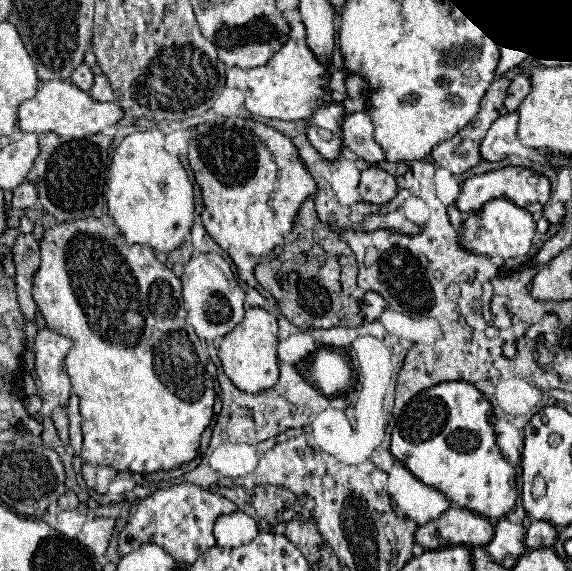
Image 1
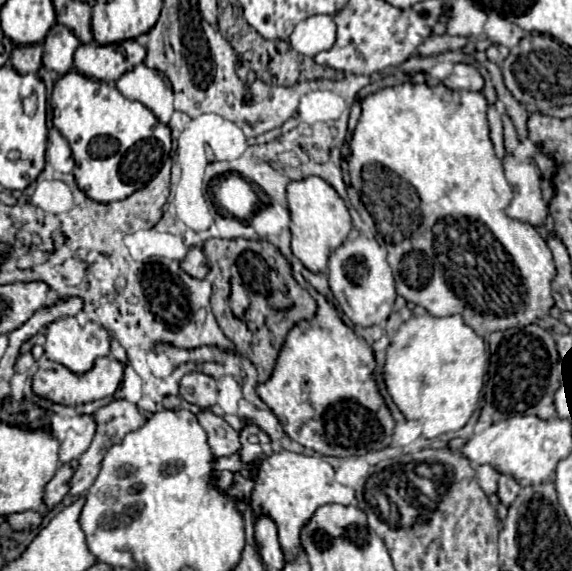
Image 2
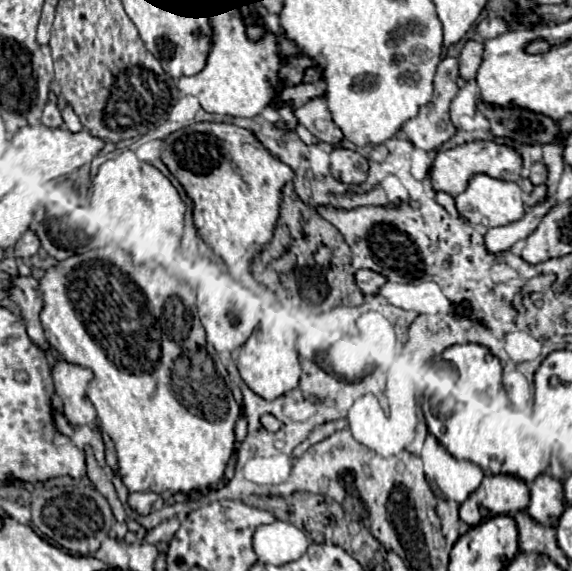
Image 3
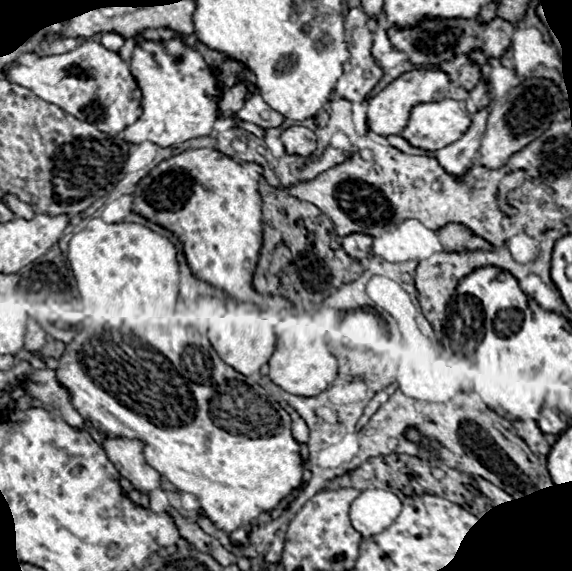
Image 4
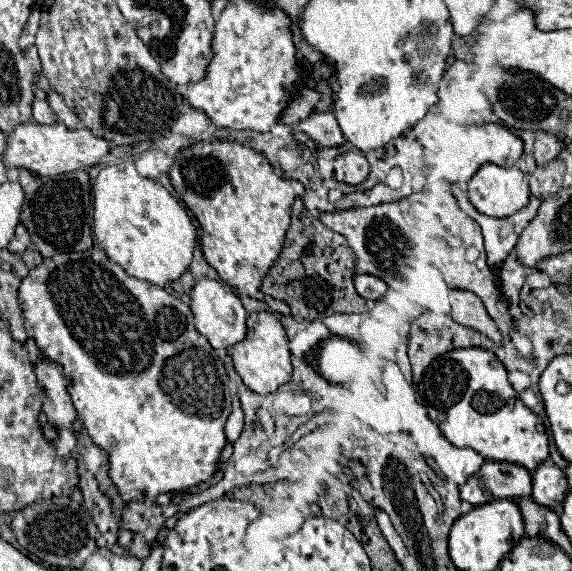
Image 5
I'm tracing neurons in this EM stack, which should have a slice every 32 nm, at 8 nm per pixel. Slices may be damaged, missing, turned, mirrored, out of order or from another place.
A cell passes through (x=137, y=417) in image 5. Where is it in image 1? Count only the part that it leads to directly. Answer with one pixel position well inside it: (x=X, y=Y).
(x=139, y=369)

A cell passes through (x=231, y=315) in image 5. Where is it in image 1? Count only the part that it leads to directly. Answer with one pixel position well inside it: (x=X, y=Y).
(x=215, y=301)

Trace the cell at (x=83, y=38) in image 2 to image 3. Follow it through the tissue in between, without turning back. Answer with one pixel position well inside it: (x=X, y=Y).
(x=534, y=539)

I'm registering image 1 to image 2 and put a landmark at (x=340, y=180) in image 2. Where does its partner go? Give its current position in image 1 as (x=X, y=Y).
(x=223, y=387)

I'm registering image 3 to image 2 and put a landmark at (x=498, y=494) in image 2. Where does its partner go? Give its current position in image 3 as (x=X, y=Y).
(x=59, y=112)

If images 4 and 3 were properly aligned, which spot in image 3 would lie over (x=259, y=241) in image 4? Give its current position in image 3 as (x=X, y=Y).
(x=270, y=236)

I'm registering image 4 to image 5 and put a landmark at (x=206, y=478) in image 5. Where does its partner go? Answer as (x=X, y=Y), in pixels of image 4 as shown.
(x=295, y=481)

